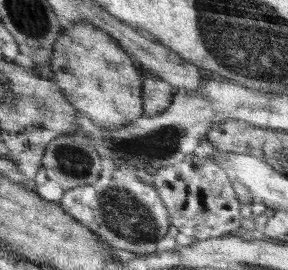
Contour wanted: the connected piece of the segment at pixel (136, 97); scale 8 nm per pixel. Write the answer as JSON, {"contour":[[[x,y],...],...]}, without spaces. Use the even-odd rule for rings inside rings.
{"contour":[[[74,23],[69,29],[62,29],[62,34],[57,38],[58,45],[54,45],[54,52],[50,58],[50,69],[54,73],[53,81],[60,87],[65,99],[74,105],[76,111],[82,114],[87,121],[97,127],[120,128],[136,118],[144,115],[144,97],[142,93],[142,79],[128,57],[128,53],[108,33],[92,25],[92,23]]]}

